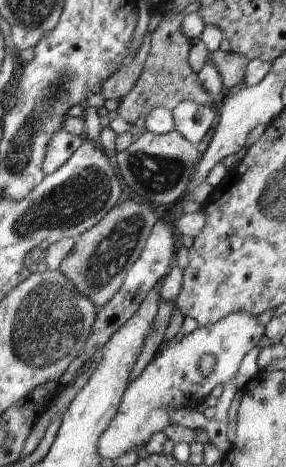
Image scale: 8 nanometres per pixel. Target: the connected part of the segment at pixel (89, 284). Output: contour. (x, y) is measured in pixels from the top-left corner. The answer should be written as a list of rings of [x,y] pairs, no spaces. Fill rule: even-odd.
[[[128,200],[123,204],[117,205],[98,224],[77,237],[76,244],[68,252],[68,256],[62,260],[58,271],[62,272],[70,280],[70,284],[74,286],[78,294],[86,296],[86,300],[90,300],[94,304],[94,308],[102,309],[122,287],[128,268],[138,260],[138,256],[144,250],[146,240],[150,237],[152,228],[156,225],[157,220],[156,214],[154,214],[154,207],[146,202],[140,204],[140,202]]]

